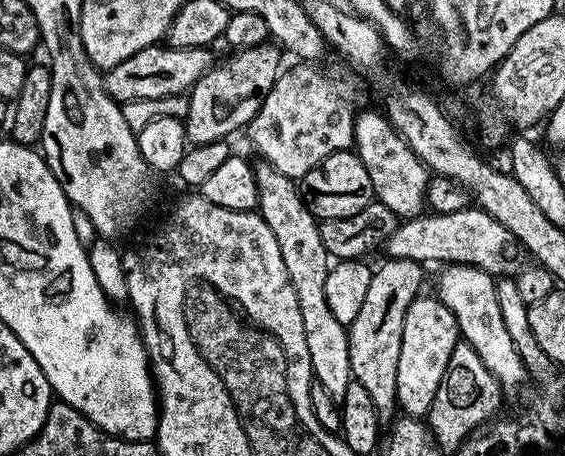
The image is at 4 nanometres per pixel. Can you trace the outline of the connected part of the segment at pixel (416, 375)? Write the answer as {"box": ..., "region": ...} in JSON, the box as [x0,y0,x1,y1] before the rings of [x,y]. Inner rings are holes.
{"box":[396,295,460,418],"region":[[[419,295],[418,299],[408,306],[408,314],[404,314],[404,338],[400,342],[400,366],[396,366],[396,394],[398,408],[405,415],[422,418],[427,415],[436,398],[436,390],[440,390],[440,382],[444,378],[444,370],[448,366],[448,358],[452,358],[452,350],[460,343],[458,323],[444,306],[444,302],[433,295]]]}

